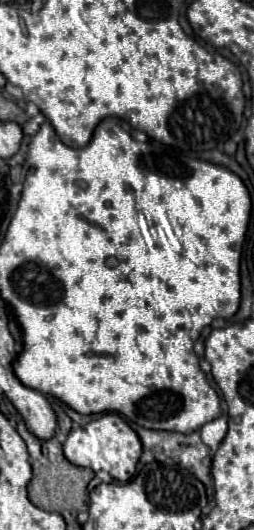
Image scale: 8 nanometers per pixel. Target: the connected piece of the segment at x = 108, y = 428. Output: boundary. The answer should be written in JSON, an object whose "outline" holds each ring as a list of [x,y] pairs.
{"outline":[[[103,414],[85,426],[73,426],[73,430],[69,432],[69,436],[63,444],[63,450],[71,464],[91,468],[95,472],[103,470],[113,480],[127,482],[127,480],[131,480],[131,476],[137,470],[137,462],[143,452],[143,446],[139,442],[137,432],[119,414]]]}

